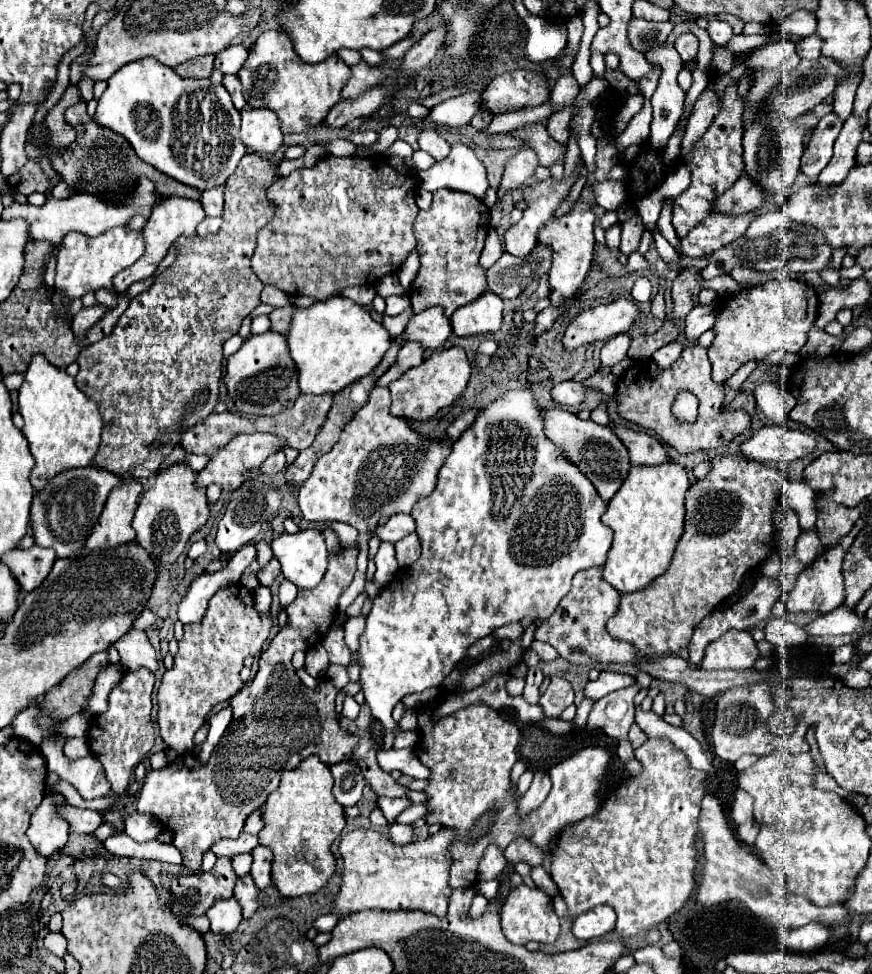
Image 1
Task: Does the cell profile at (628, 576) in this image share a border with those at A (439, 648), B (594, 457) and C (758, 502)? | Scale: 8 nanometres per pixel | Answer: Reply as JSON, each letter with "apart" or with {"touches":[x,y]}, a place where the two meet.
{"A":{"touches":[612,533]},"B":{"touches":[620,485]},"C":{"touches":[674,549]}}

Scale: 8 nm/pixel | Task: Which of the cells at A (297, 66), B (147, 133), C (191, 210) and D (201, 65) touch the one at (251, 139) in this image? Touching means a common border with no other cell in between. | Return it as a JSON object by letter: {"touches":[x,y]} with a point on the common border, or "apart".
{"A":{"touches":[271,111]},"B":{"touches":[240,135]},"C":"apart","D":"apart"}

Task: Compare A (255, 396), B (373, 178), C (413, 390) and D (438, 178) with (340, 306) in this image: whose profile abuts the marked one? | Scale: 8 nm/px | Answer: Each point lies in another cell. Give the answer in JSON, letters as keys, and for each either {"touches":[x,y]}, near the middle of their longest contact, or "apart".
{"A":{"touches":[293,363]},"B":{"touches":[328,297]},"C":"apart","D":"apart"}

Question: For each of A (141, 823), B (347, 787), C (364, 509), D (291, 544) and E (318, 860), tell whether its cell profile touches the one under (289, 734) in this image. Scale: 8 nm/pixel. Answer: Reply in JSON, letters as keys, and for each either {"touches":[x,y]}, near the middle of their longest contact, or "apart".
{"A":{"touches":[151,815]},"B":{"touches":[342,761]},"C":{"touches":[351,580]},"D":{"touches":[321,578]},"E":{"touches":[291,768]}}

